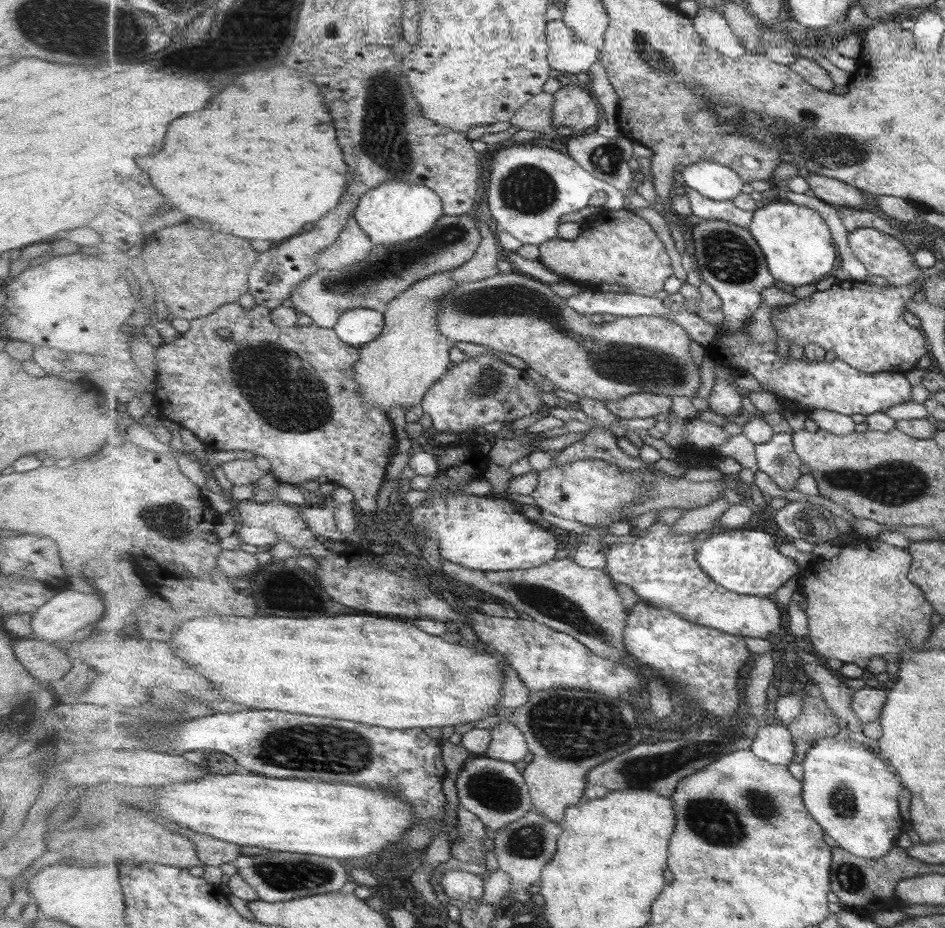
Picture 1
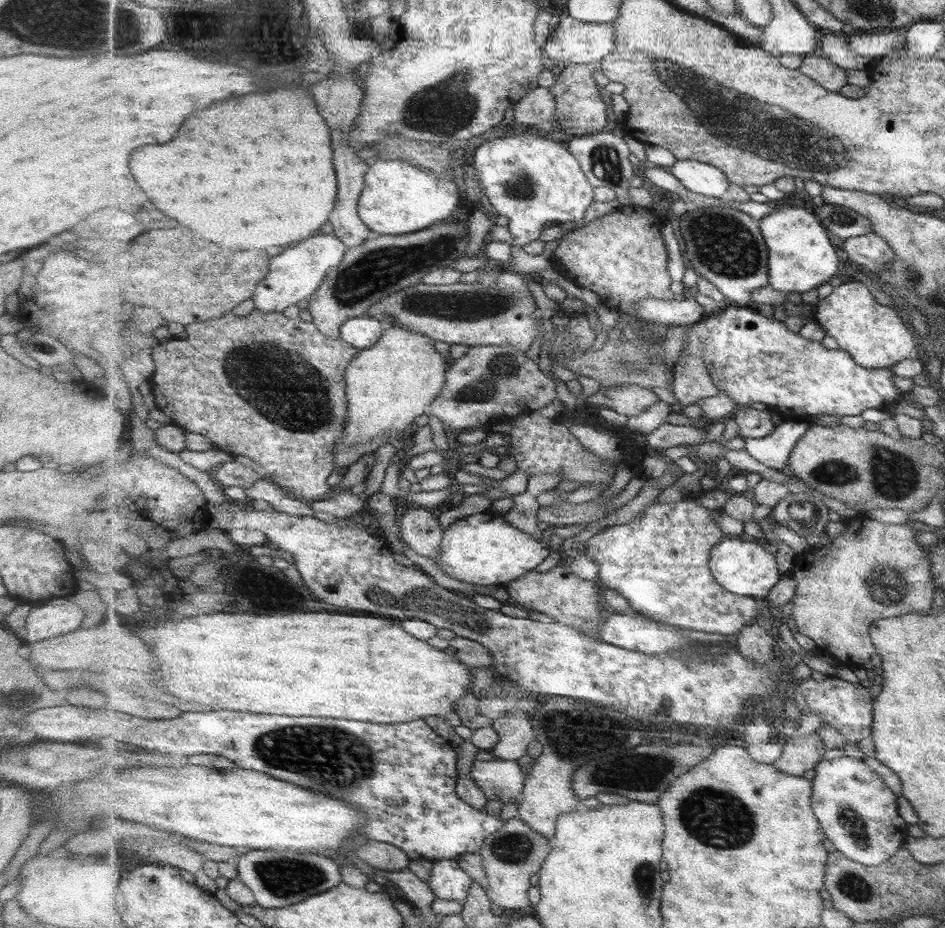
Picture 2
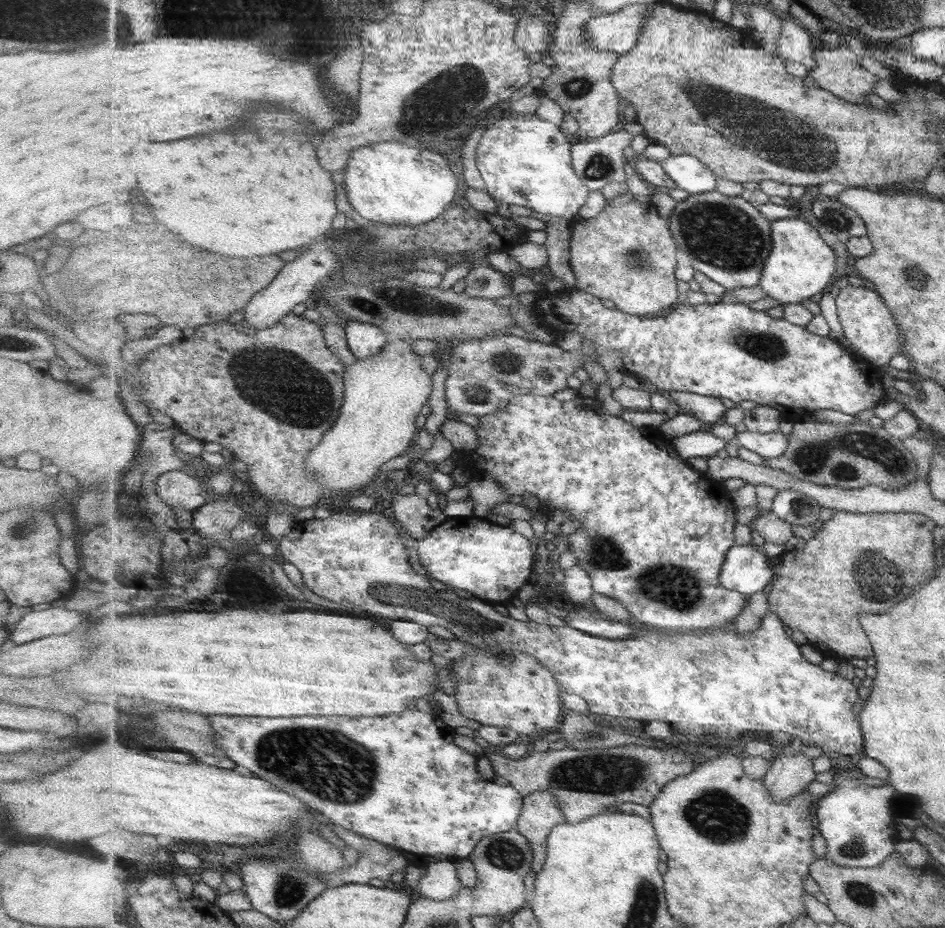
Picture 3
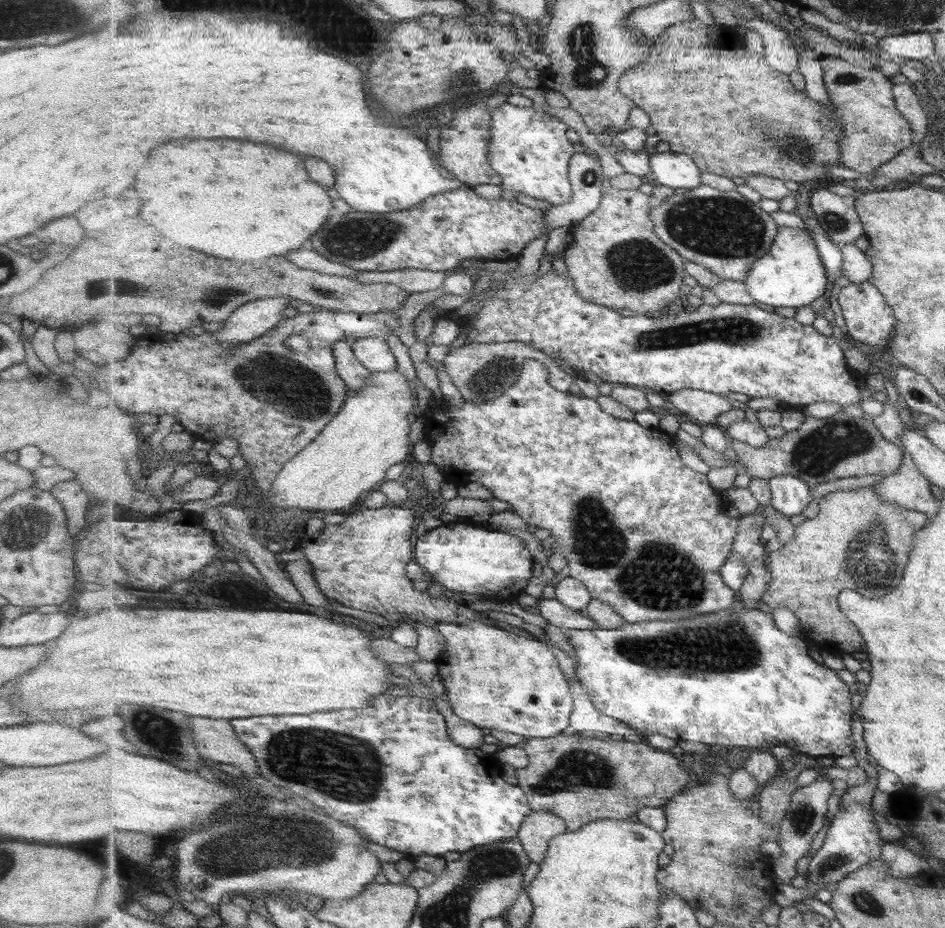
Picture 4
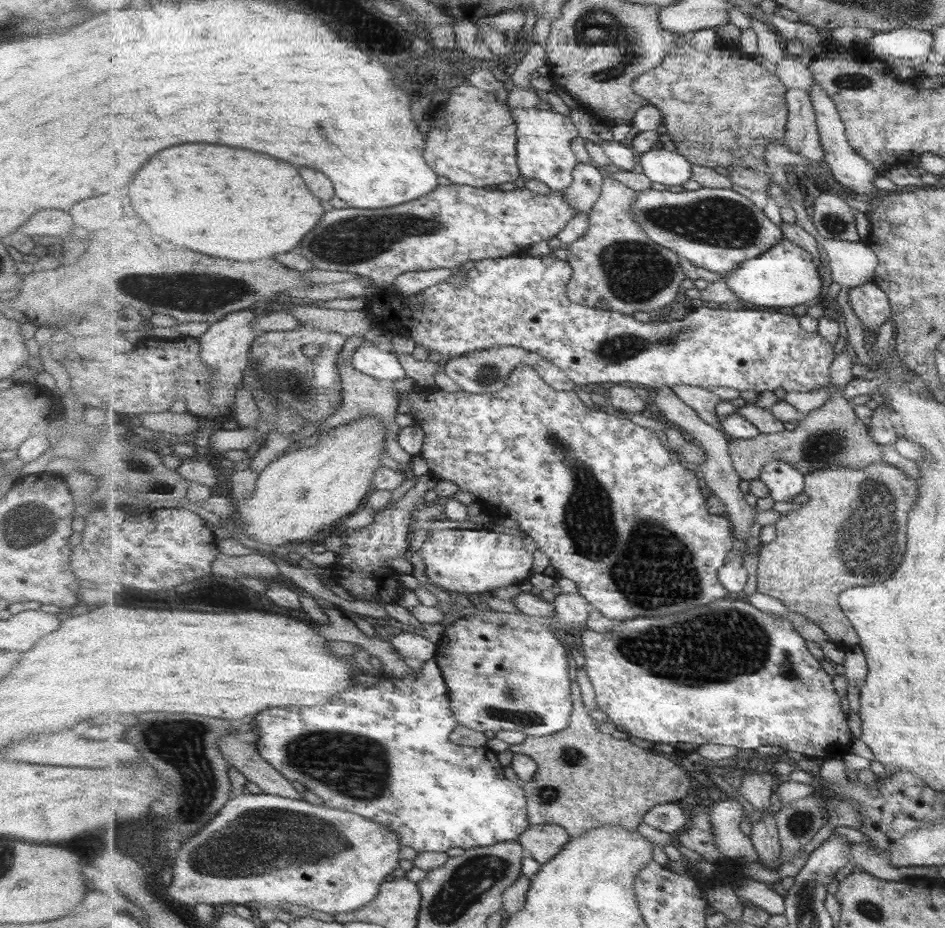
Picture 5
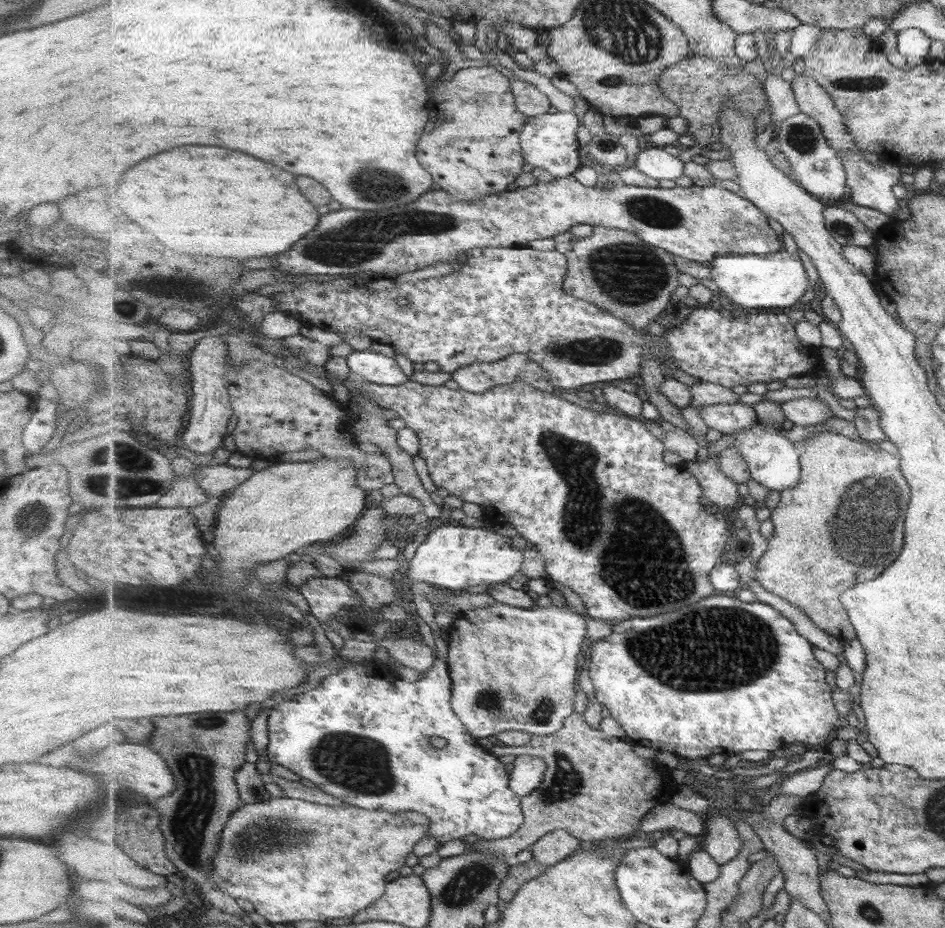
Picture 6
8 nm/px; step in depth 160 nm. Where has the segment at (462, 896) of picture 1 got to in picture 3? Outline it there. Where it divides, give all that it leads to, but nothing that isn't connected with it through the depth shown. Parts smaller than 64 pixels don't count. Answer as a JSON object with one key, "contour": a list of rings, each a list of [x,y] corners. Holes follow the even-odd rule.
{"contour":[[[444,860],[430,863],[418,889],[431,900],[449,900],[464,890],[464,884],[455,862]]]}

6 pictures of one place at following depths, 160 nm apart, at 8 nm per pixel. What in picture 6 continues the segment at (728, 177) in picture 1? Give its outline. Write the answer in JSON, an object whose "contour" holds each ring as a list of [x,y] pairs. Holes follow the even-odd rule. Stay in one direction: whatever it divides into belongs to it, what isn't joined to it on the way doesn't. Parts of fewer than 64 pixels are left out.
{"contour":[[[661,147],[641,151],[635,160],[636,168],[647,177],[659,180],[679,180],[685,173],[685,162],[665,152]]]}

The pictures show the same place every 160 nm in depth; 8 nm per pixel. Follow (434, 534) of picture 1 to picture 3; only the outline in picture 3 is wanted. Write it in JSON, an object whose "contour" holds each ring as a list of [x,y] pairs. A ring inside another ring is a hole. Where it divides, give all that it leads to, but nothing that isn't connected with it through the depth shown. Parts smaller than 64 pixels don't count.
{"contour":[[[482,517],[477,520],[449,518],[418,544],[419,561],[429,576],[451,589],[468,592],[473,598],[490,604],[505,605],[517,598],[519,590],[530,583],[537,559],[531,539],[511,526]]]}

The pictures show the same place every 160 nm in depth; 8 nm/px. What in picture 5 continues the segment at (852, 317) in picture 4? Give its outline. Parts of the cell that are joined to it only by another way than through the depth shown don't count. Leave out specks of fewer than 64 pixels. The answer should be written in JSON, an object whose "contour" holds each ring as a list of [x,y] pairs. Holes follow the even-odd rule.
{"contour":[[[874,282],[848,289],[848,303],[866,332],[878,332],[879,328],[894,316],[890,297]]]}

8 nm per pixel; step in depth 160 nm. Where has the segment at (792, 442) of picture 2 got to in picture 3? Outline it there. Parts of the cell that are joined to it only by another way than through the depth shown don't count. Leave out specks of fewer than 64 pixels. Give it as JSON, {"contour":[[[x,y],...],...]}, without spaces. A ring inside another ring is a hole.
{"contour":[[[747,429],[738,433],[738,444],[756,452],[763,459],[779,458],[789,448],[790,435],[779,430],[772,433],[751,432]]]}

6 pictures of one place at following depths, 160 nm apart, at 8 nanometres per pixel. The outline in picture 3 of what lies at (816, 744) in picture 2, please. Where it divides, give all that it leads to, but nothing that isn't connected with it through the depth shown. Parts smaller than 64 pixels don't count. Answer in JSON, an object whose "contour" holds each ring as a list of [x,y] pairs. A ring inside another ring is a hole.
{"contour":[[[799,751],[791,756],[778,754],[764,781],[774,801],[780,803],[803,792],[815,780],[815,775],[812,760]]]}

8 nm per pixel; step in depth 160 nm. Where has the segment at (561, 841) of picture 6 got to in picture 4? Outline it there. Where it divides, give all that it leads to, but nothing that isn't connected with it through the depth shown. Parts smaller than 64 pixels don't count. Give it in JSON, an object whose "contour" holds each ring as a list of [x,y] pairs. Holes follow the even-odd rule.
{"contour":[[[533,811],[524,821],[518,837],[530,859],[540,865],[547,856],[550,840],[569,832],[566,822],[551,811]]]}

